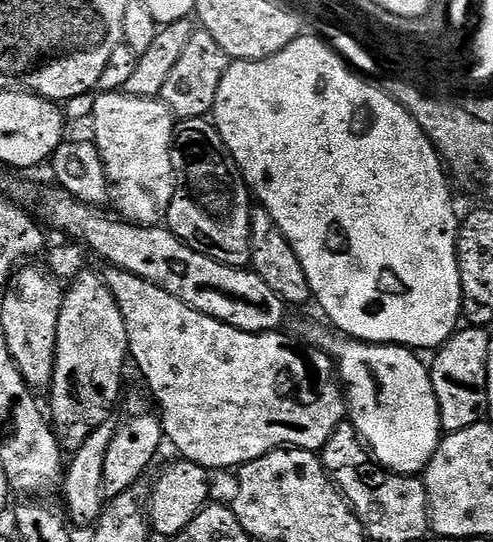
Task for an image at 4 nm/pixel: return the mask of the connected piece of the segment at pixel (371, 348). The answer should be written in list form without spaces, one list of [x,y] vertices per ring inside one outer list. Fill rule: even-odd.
[[[323,328],[313,329],[310,343],[331,357],[345,393],[349,422],[355,427],[360,441],[369,449],[370,455],[371,452],[375,455],[372,456],[374,463],[389,472],[406,476],[422,473],[433,458],[441,439],[439,404],[435,400],[428,365],[422,364],[415,357],[418,355],[410,348],[398,344],[365,344],[362,340],[340,338],[334,331],[331,332],[326,332]]]

